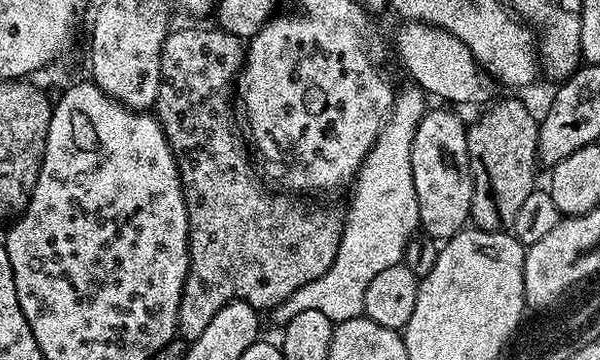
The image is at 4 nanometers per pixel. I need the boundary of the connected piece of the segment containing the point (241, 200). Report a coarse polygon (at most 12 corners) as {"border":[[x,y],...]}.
{"border":[[169,31],[154,115],[180,171],[191,342],[322,278],[344,216],[264,189],[245,41]]}

